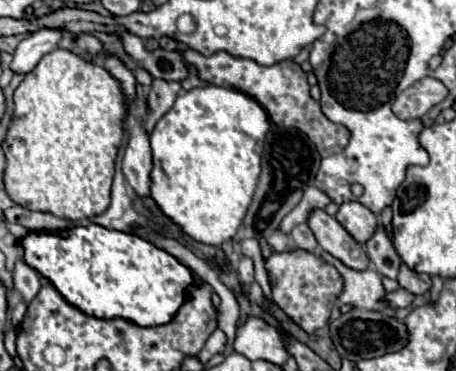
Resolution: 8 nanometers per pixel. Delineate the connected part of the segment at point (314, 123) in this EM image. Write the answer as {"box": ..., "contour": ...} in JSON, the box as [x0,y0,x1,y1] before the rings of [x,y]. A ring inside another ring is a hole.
{"box":[185,50,347,152],"contour":[[[187,50],[185,60],[189,64],[193,64],[199,70],[199,76],[203,80],[207,80],[209,84],[219,84],[223,88],[235,88],[255,100],[259,100],[259,104],[263,104],[263,108],[269,112],[269,118],[275,124],[283,124],[283,126],[295,126],[301,132],[305,132],[309,136],[309,140],[317,146],[319,152],[335,152],[335,146],[345,146],[347,144],[347,130],[339,124],[329,122],[321,108],[319,102],[311,98],[309,94],[309,84],[307,84],[307,76],[301,70],[299,64],[285,60],[273,66],[259,66],[253,60],[245,60],[245,58],[235,58],[229,56],[225,52],[217,52],[213,56],[203,56],[195,50]]]}

